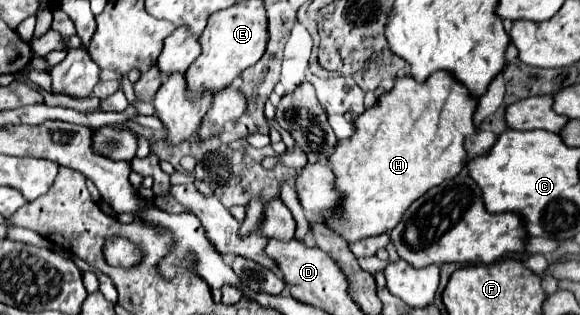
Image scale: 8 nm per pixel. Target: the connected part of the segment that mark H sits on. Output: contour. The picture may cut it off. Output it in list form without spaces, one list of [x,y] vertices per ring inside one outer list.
[[[436,71],[422,83],[412,75],[396,77],[394,87],[380,95],[374,107],[368,107],[354,119],[354,135],[338,141],[334,153],[328,157],[330,169],[334,173],[334,189],[340,193],[340,205],[322,221],[346,243],[392,231],[412,201],[446,179],[454,179],[464,169],[468,161],[464,143],[470,133],[476,133],[476,107],[478,99],[474,99],[468,87],[448,71]]]

